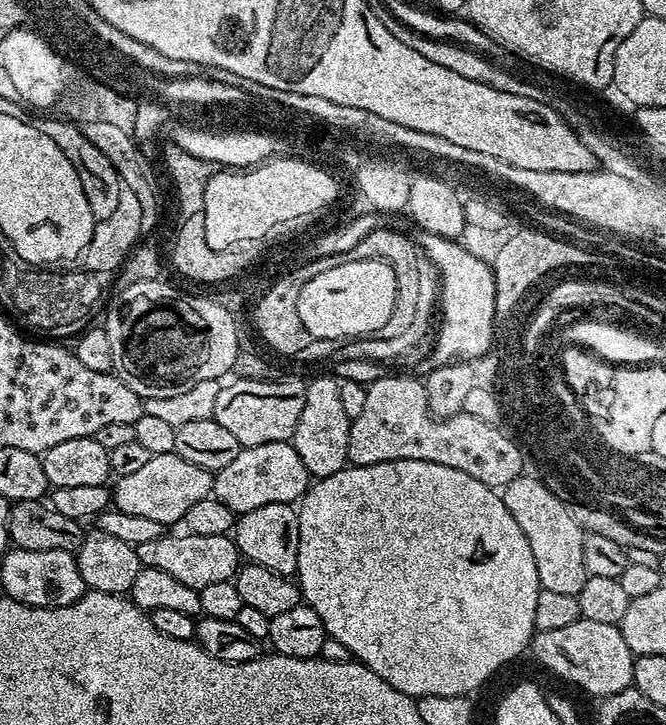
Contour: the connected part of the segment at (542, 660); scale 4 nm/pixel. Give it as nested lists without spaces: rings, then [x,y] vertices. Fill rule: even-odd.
[[[583,618],[570,622],[558,630],[536,632],[532,637],[530,652],[544,668],[549,668],[556,676],[577,684],[584,692],[595,698],[613,696],[633,687],[632,662],[634,653],[626,646],[619,627],[606,622],[590,622]]]

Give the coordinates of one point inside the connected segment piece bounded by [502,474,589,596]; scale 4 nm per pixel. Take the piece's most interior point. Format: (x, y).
(557, 539)

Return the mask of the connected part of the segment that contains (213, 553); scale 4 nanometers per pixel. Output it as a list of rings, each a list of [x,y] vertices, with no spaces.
[[[187,530],[181,531],[181,536],[165,534],[154,538],[151,542],[135,545],[138,558],[143,567],[154,570],[166,570],[168,574],[178,578],[191,588],[202,589],[211,586],[213,582],[226,582],[233,579],[242,567],[240,547],[236,545],[231,535],[194,534]]]

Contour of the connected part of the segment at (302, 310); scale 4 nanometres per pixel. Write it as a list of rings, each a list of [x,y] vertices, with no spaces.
[[[384,260],[343,263],[334,270],[315,275],[306,286],[302,287],[302,294],[298,294],[298,318],[302,318],[302,326],[306,326],[309,337],[313,341],[336,340],[335,342],[340,342],[345,338],[359,338],[379,333],[380,327],[393,319],[397,308],[396,269]]]

